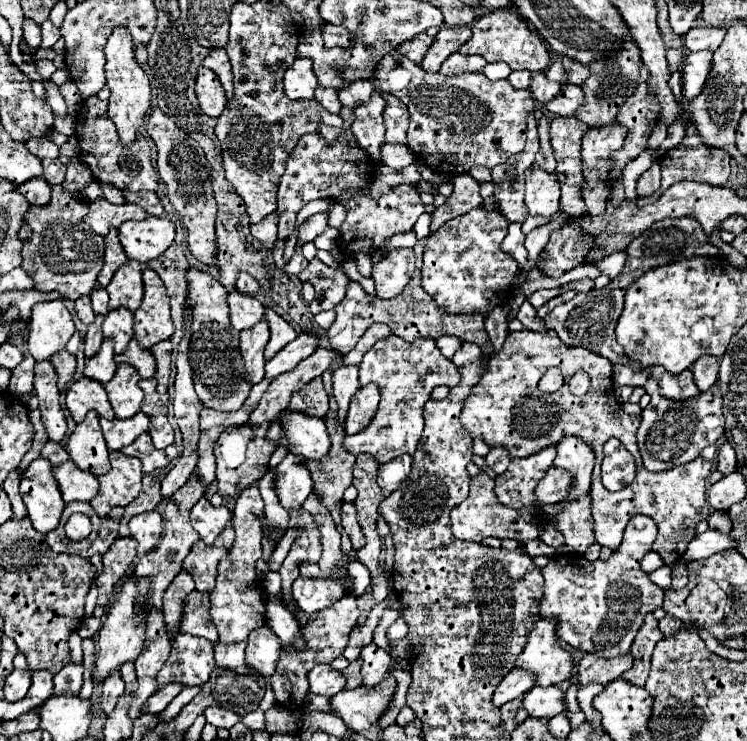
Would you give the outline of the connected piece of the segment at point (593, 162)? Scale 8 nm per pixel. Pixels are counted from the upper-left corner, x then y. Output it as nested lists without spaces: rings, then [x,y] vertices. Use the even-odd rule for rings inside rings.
[[[617,121],[609,127],[591,127],[587,135],[583,135],[583,175],[589,187],[593,189],[599,181],[609,183],[609,153],[623,147],[627,137],[627,129]]]

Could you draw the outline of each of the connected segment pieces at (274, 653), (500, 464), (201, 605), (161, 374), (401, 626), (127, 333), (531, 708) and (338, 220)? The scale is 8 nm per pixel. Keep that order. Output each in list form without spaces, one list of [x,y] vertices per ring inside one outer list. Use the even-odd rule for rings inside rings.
[[[265,623],[263,627],[251,631],[247,639],[247,665],[257,669],[261,675],[271,677],[275,673],[281,653],[279,637]]]
[[[493,447],[485,459],[487,459],[487,465],[489,465],[497,475],[499,475],[499,473],[505,473],[505,471],[507,471],[507,465],[509,465],[509,461],[511,461],[511,457],[507,455],[507,451],[503,451],[503,447]]]
[[[191,591],[183,601],[183,617],[179,623],[179,631],[191,633],[197,637],[205,637],[209,641],[217,641],[217,629],[209,615],[209,593]]]
[[[161,341],[155,347],[151,347],[151,353],[153,353],[155,361],[157,361],[155,379],[157,379],[157,391],[159,393],[167,393],[169,371],[171,371],[171,351],[173,351],[171,341]]]
[[[399,615],[399,619],[397,619],[389,629],[387,629],[387,639],[389,639],[389,641],[405,639],[405,637],[407,637],[407,631],[409,631],[409,627],[407,627],[405,619]]]
[[[127,307],[111,309],[105,315],[103,335],[105,335],[105,339],[113,339],[115,351],[121,353],[133,337],[133,313]]]
[[[533,687],[523,695],[523,707],[531,717],[555,717],[565,711],[561,687]]]
[[[340,203],[331,204],[327,211],[329,213],[328,224],[332,227],[339,228],[346,217],[346,209]]]

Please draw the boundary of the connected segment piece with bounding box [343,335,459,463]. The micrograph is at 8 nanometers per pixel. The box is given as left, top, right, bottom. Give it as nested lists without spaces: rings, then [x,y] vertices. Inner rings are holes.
[[[389,337],[389,339],[383,339],[383,341],[377,341],[363,357],[361,365],[359,365],[359,381],[361,385],[367,385],[367,383],[377,383],[381,387],[381,403],[379,403],[379,409],[375,413],[375,417],[371,419],[367,431],[361,431],[357,435],[349,435],[345,437],[345,447],[353,453],[353,455],[359,455],[359,453],[369,453],[373,455],[379,463],[387,463],[403,453],[409,453],[413,455],[415,449],[417,449],[417,443],[421,439],[421,433],[423,433],[423,405],[429,401],[431,397],[431,391],[439,385],[447,385],[447,387],[455,387],[459,383],[459,369],[453,365],[451,359],[443,357],[441,351],[437,349],[435,341],[433,339],[417,339],[415,343],[407,343],[399,337]]]

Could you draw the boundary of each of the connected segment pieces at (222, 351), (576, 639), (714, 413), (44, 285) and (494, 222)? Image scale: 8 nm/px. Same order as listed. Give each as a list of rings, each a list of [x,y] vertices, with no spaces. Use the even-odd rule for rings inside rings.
[[[187,269],[187,307],[191,307],[191,367],[195,391],[205,407],[219,411],[235,411],[249,397],[251,383],[243,379],[243,359],[239,355],[239,331],[231,327],[227,289],[209,273]]]
[[[635,515],[625,529],[623,543],[607,561],[587,561],[583,555],[555,555],[541,569],[545,577],[539,613],[557,619],[557,637],[567,645],[595,653],[597,657],[617,657],[629,653],[631,643],[643,625],[643,617],[663,603],[665,589],[655,587],[641,569],[641,559],[651,551],[657,527],[649,517]]]
[[[619,367],[613,373],[613,383],[623,385],[639,385],[651,395],[651,403],[643,409],[641,427],[637,431],[639,451],[643,457],[643,467],[647,471],[665,471],[673,469],[677,465],[689,463],[695,457],[699,457],[701,449],[715,443],[723,431],[725,431],[725,419],[723,419],[723,395],[719,391],[719,381],[711,385],[707,391],[683,399],[683,401],[671,401],[659,395],[659,385],[651,375],[645,375],[643,371],[635,371],[631,367]]]
[[[51,187],[51,203],[47,207],[29,207],[25,213],[25,221],[29,223],[33,237],[23,243],[23,269],[33,279],[33,289],[37,291],[59,291],[67,299],[79,299],[81,295],[89,295],[95,287],[95,279],[103,267],[103,237],[93,233],[81,219],[87,215],[89,207],[83,203],[79,195],[71,195],[63,191],[63,187]]]
[[[477,207],[461,217],[447,221],[437,233],[425,239],[425,253],[423,253],[423,289],[437,301],[439,307],[447,309],[449,313],[483,313],[489,315],[499,303],[511,297],[511,283],[517,275],[517,263],[511,255],[501,251],[501,241],[507,235],[509,221],[499,211],[485,211]]]

